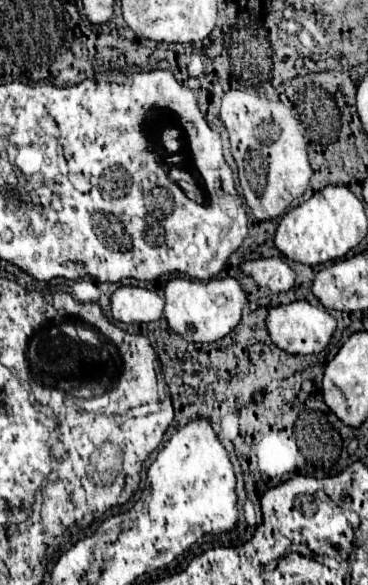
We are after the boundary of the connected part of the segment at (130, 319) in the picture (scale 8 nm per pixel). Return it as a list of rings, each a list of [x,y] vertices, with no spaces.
[[[118,287],[110,299],[112,317],[122,323],[148,323],[162,317],[164,301],[144,287]]]

